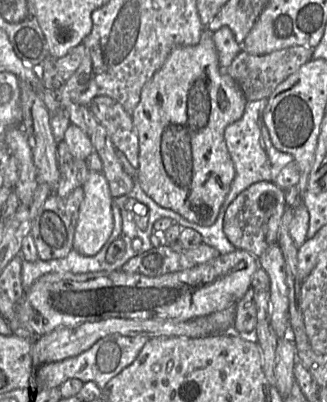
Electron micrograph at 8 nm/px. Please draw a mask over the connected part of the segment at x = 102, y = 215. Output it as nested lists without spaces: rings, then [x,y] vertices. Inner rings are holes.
[[[89,170],[83,189],[73,249],[92,256],[100,251],[113,231],[113,197],[102,172]]]

